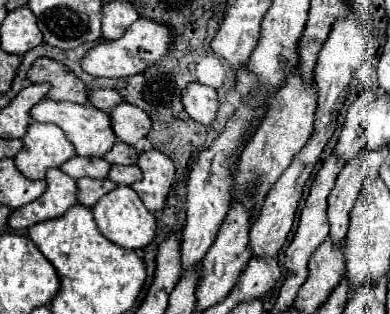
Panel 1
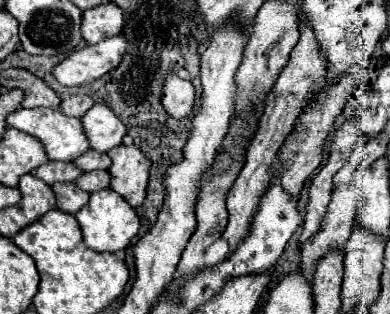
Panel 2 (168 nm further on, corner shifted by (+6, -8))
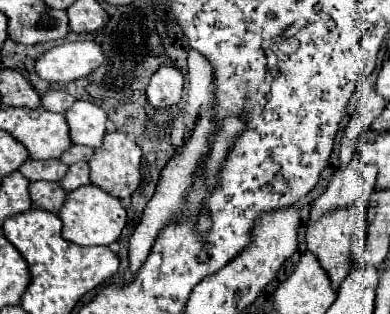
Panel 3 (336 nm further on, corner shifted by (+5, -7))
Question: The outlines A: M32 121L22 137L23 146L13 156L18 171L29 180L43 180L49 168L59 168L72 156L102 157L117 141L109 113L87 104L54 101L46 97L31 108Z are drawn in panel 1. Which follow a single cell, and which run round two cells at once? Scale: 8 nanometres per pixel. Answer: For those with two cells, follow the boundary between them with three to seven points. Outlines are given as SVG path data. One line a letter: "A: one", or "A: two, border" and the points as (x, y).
A: two, border (32, 121), (46, 122), (57, 126), (69, 141), (75, 154)

